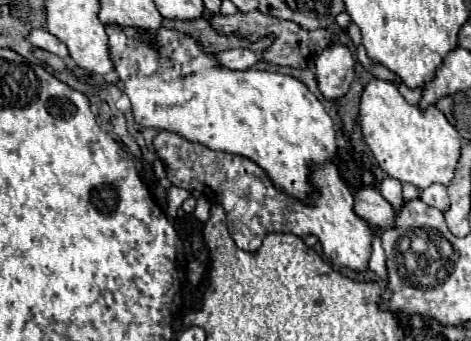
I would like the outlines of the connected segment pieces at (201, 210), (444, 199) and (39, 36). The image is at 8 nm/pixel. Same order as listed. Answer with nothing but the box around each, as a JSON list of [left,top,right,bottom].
[[194,197,210,221],[420,185,450,211],[26,29,68,59]]

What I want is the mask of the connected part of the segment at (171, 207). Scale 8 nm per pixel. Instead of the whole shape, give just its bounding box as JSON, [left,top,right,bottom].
[168,187,190,217]

